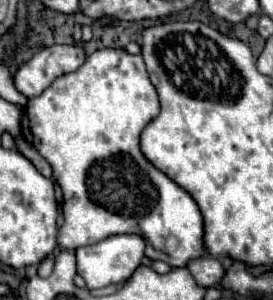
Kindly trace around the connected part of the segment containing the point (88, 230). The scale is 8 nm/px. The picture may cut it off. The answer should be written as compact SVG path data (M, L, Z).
M99 49L95 51L93 55L87 57L87 61L73 73L67 73L59 79L53 81L53 85L43 91L39 97L33 97L27 105L27 109L23 111L23 121L21 121L21 135L33 143L33 147L51 163L53 167L53 177L55 181L61 185L63 189L63 217L65 217L65 223L63 227L59 229L59 245L65 247L65 249L77 249L77 247L83 247L83 245L93 245L95 241L101 241L109 235L117 235L117 233L133 233L133 227L139 229L139 233L143 235L145 243L153 245L155 251L145 251L145 255L149 259L159 259L159 261L165 261L167 265L171 265L173 269L175 267L187 267L189 261L197 259L197 257L203 257L205 255L205 243L203 243L203 215L197 207L197 203L193 201L193 197L181 189L177 183L173 183L165 173L161 173L159 169L155 169L139 151L139 133L141 129L159 113L159 99L157 99L157 91L153 87L153 83L149 81L149 75L145 71L145 63L141 59L141 55L129 55L125 53L123 49Z

